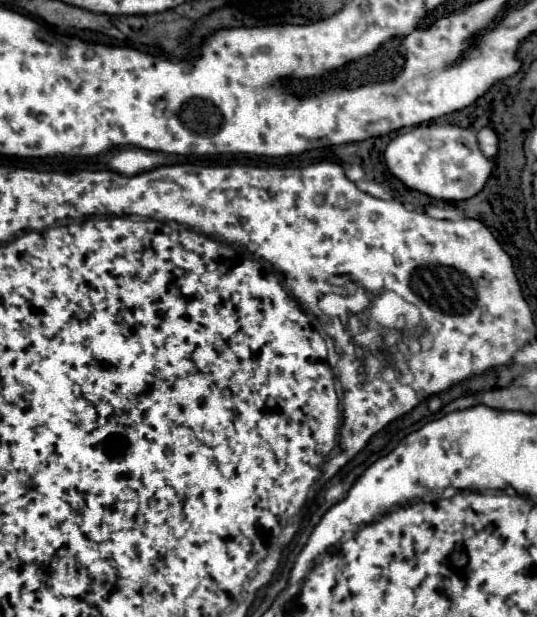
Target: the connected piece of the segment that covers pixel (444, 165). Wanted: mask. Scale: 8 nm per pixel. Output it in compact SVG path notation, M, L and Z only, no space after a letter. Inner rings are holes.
M423 123L407 132L398 133L388 143L384 151L384 161L390 173L410 189L426 193L434 199L464 201L482 191L486 179L492 173L494 163L490 161L496 159L496 153L498 153L498 135L492 127L482 127L478 131L476 141L476 133L472 129L450 124ZM478 143L484 155L480 153Z

